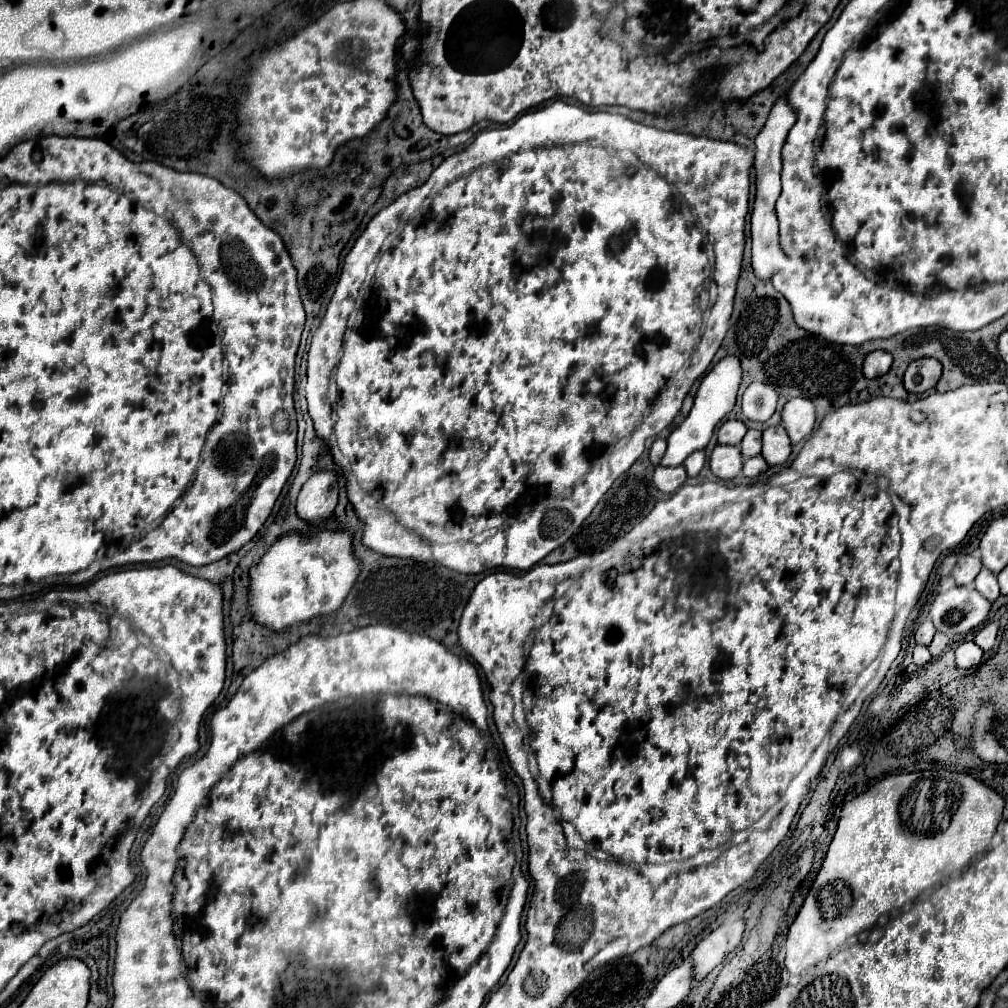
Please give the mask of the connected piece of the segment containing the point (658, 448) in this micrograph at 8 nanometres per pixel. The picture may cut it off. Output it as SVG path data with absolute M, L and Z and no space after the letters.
M655 439L655 441L653 441L653 445L651 445L651 449L649 449L649 459L651 459L653 465L659 465L661 457L663 457L663 453L665 453L665 447L667 447L665 439Z

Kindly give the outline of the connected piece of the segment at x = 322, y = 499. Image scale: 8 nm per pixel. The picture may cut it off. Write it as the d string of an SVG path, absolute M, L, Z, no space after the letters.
M317 471L313 473L297 497L297 515L303 521L319 523L327 519L337 505L337 473Z

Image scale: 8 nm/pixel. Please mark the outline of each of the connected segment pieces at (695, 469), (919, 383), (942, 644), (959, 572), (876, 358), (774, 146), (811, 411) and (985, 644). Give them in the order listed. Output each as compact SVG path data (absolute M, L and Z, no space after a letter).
M695 451L695 453L691 453L687 459L685 459L685 469L687 469L687 475L689 477L695 477L699 471L701 471L701 467L703 467L703 463L705 463L705 451Z
M923 357L923 359L915 359L907 367L903 383L909 393L923 393L923 391L935 387L939 377L941 377L941 363L937 359Z
M937 633L937 635L933 637L931 645L929 645L931 655L933 655L933 657L941 657L941 655L943 655L943 651L945 651L945 647L947 647L947 643L949 643L949 637L947 637L947 635L943 635L943 633Z
M961 555L957 565L953 567L953 579L957 585L971 585L981 571L981 561L973 555Z
M873 351L863 361L863 373L865 373L867 379L881 377L881 375L885 375L889 371L891 363L893 363L891 353L887 353L887 351Z
M787 95L779 97L777 103L773 105L765 127L759 131L759 135L755 137L755 171L757 171L757 193L755 193L755 207L751 213L751 243L753 243L753 271L757 277L761 279L771 279L771 275L779 269L781 259L785 259L785 255L779 249L779 241L777 241L777 215L775 215L775 201L779 199L781 193L781 149L785 145L787 133L789 129L795 125L795 109L789 105Z
M791 399L783 405L781 411L781 423L793 443L799 443L805 439L815 425L815 405L809 399Z
M987 623L977 635L975 635L975 643L983 649L983 651L991 651L995 645L995 635L997 635L997 623Z

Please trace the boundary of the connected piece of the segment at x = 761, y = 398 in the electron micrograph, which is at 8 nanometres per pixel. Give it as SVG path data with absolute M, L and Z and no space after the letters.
M751 383L743 391L741 397L741 409L743 415L751 421L767 421L777 405L777 393L763 385L763 383Z

